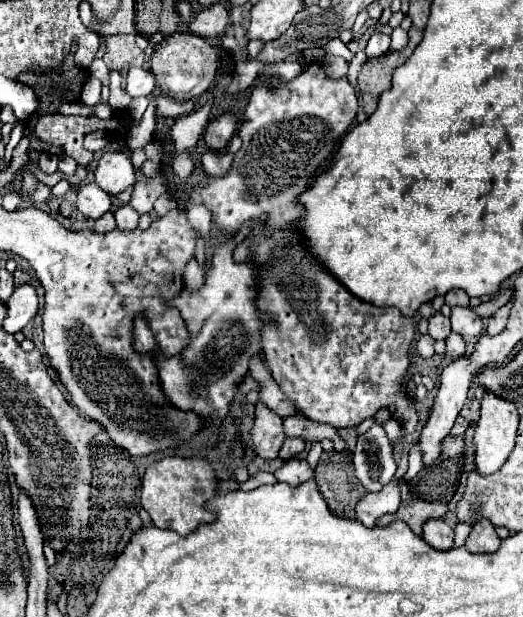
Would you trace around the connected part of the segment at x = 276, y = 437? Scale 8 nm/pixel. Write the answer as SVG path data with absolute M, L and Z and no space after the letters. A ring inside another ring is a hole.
M258 403L256 419L252 427L252 441L254 441L256 455L264 459L276 459L284 437L286 435L282 429L282 419L264 403Z

